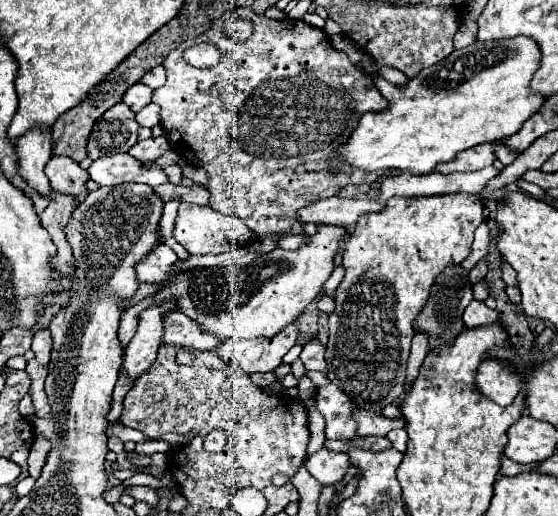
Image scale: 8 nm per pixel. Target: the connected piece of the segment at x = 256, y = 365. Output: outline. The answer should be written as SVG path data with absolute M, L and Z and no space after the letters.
M294 324L286 326L282 334L274 338L256 338L256 340L240 340L240 342L222 342L214 348L222 356L224 362L234 364L246 374L262 374L278 368L282 364L282 356L294 346L298 338L298 328Z

